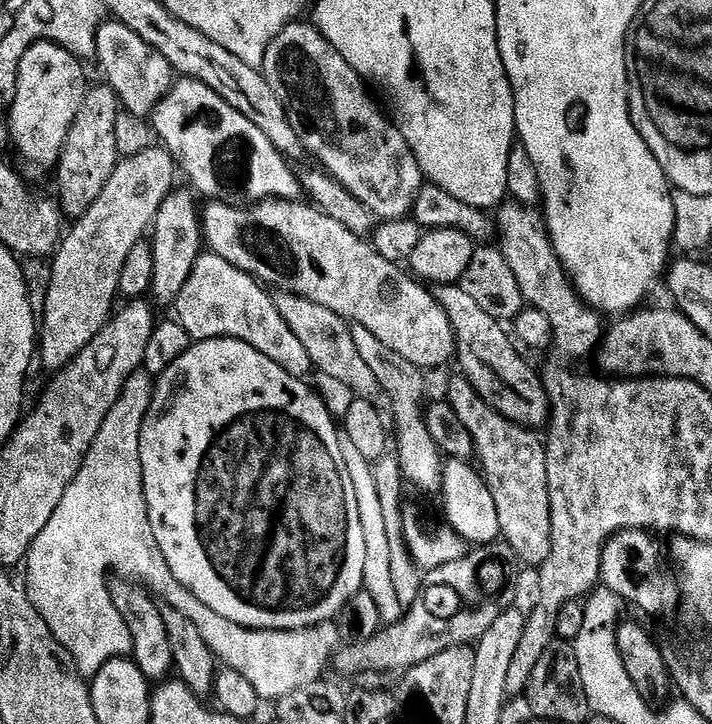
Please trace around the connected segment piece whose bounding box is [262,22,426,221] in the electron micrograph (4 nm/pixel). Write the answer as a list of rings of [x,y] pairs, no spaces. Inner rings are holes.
[[[293,22],[265,47],[266,58],[262,71],[270,90],[278,94],[282,106],[287,110],[294,134],[304,144],[305,153],[316,156],[321,169],[334,177],[339,184],[351,192],[357,202],[363,204],[377,221],[403,220],[413,211],[420,189],[425,187],[426,177],[418,166],[418,158],[410,150],[406,138],[387,115],[380,113],[372,101],[369,85],[334,50],[332,43],[316,29],[315,23]]]

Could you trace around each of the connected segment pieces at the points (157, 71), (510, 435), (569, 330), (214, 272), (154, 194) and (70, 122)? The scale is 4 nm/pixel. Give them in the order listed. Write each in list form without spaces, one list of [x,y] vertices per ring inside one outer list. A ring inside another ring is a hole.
[[[105,22],[96,30],[96,55],[100,68],[104,71],[103,79],[108,87],[116,92],[123,111],[135,116],[151,117],[152,113],[166,98],[174,83],[172,64],[154,50],[134,30],[119,22]]]
[[[452,378],[449,381],[446,403],[473,439],[484,481],[488,484],[490,494],[494,494],[494,506],[498,506],[503,543],[510,545],[525,565],[544,564],[546,558],[550,558],[552,519],[546,470],[548,449],[541,433],[498,414],[498,410],[484,401],[472,383],[463,378]]]
[[[515,202],[501,204],[494,219],[500,253],[506,262],[510,262],[510,270],[514,270],[518,286],[522,286],[525,301],[535,311],[550,318],[554,352],[564,360],[584,360],[588,355],[589,359],[600,347],[602,316],[576,291],[572,277],[560,261],[556,247],[552,245],[547,220],[535,207]]]
[[[201,254],[190,278],[186,278],[186,286],[182,286],[182,294],[178,294],[174,316],[193,341],[241,340],[286,370],[286,374],[307,377],[307,372],[314,368],[310,354],[306,354],[306,346],[302,346],[294,330],[286,324],[286,318],[276,309],[275,299],[267,294],[256,277],[230,266],[226,258]]]
[[[154,146],[150,150],[142,150],[142,154],[134,154],[133,156],[125,156],[117,164],[114,174],[110,174],[110,182],[106,182],[106,190],[102,190],[102,194],[98,194],[98,202],[94,202],[94,206],[90,206],[90,210],[81,218],[71,225],[72,229],[67,229],[66,235],[60,241],[60,247],[56,249],[51,257],[52,277],[48,280],[48,293],[44,296],[44,312],[42,308],[42,335],[38,340],[38,356],[44,359],[44,364],[51,370],[59,370],[65,368],[74,357],[82,350],[86,350],[86,346],[90,346],[90,342],[100,331],[102,331],[108,321],[114,315],[114,309],[117,307],[116,300],[120,296],[120,279],[122,278],[122,266],[126,266],[126,258],[130,258],[130,250],[134,250],[134,246],[138,246],[145,239],[146,233],[156,223],[156,215],[162,206],[162,202],[166,202],[166,198],[177,187],[176,172],[178,176],[178,165],[173,158],[172,153],[163,146]]]
[[[40,40],[26,54],[22,54],[22,62],[18,66],[18,86],[15,96],[11,97],[12,120],[10,119],[10,144],[20,155],[24,163],[23,171],[29,177],[40,180],[51,173],[60,163],[60,155],[64,149],[66,138],[74,126],[74,118],[78,118],[78,110],[82,110],[82,98],[86,98],[90,87],[88,76],[84,73],[85,65],[70,50],[52,44],[48,40]]]

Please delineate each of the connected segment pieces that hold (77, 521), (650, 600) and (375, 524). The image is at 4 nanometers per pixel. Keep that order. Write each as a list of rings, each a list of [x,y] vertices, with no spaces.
[[[141,370],[133,374],[124,387],[120,400],[110,410],[106,422],[98,430],[98,438],[90,446],[74,482],[66,490],[58,510],[54,510],[54,518],[46,522],[46,530],[38,534],[26,557],[28,564],[28,584],[26,591],[37,610],[42,614],[44,621],[50,626],[54,638],[62,645],[73,660],[76,661],[81,673],[91,678],[96,675],[106,662],[117,658],[124,658],[131,653],[132,639],[130,630],[118,612],[118,606],[112,601],[110,575],[108,571],[113,568],[116,574],[133,582],[139,582],[167,604],[176,610],[182,610],[194,626],[206,638],[210,650],[217,661],[226,662],[227,667],[242,674],[246,682],[254,686],[254,690],[264,702],[281,700],[286,694],[292,693],[307,684],[313,684],[321,679],[327,670],[328,664],[333,663],[334,657],[342,647],[342,629],[339,623],[329,622],[316,624],[312,628],[299,628],[297,632],[271,632],[259,628],[243,628],[210,610],[206,602],[202,602],[189,588],[182,586],[178,578],[170,570],[158,542],[154,538],[154,530],[150,526],[150,514],[146,506],[144,493],[144,479],[142,478],[142,458],[140,457],[140,439],[142,426],[146,422],[146,414],[152,405],[152,395],[156,393],[153,377]]]
[[[625,530],[611,536],[604,547],[600,578],[603,587],[620,596],[624,602],[637,604],[652,616],[660,616],[663,612],[675,613],[679,609],[680,581],[666,559],[665,549],[663,552],[652,541],[652,536],[648,530]]]
[[[343,429],[338,430],[338,447],[341,449],[342,458],[346,461],[346,468],[350,472],[350,478],[354,481],[355,493],[360,500],[359,513],[362,514],[362,530],[366,537],[366,567],[363,570],[363,589],[374,598],[378,605],[378,612],[382,614],[384,624],[396,624],[396,616],[400,616],[398,610],[406,610],[406,607],[398,598],[398,592],[393,581],[390,541],[387,537],[373,467],[366,458],[362,457],[362,453],[356,449],[355,443],[351,441],[350,434],[347,434]]]

